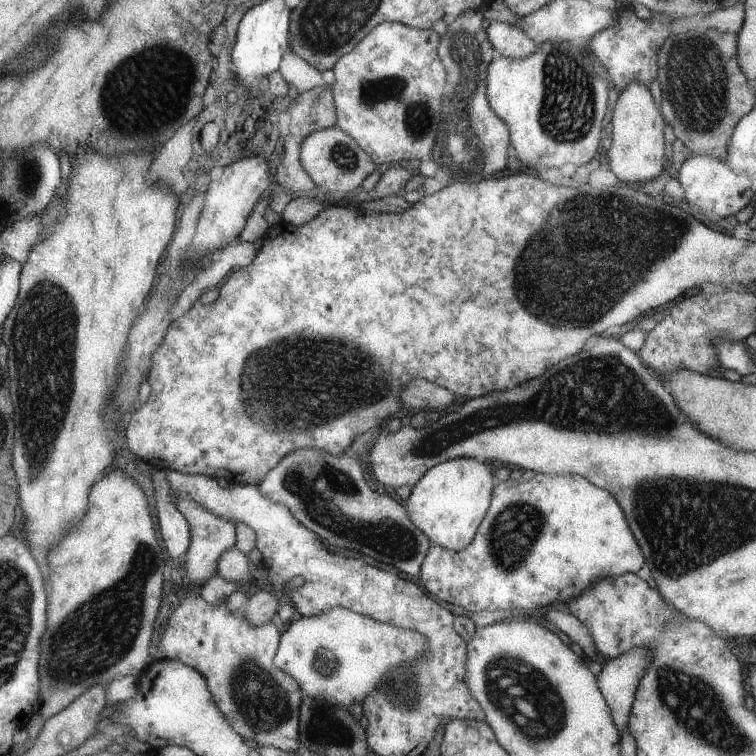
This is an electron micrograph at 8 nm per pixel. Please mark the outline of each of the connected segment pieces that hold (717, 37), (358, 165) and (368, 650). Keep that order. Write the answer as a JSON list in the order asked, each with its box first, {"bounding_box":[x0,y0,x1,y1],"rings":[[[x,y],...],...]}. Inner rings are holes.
[{"bounding_box":[658,28,755,160],"rings":[[[705,28],[705,29],[689,29],[686,32],[681,32],[681,34],[675,34],[666,38],[666,42],[662,44],[663,48],[659,48],[658,52],[658,70],[659,74],[659,86],[661,91],[661,104],[660,112],[662,117],[666,120],[667,124],[671,126],[673,134],[676,140],[679,140],[685,148],[687,148],[689,153],[693,155],[706,154],[707,156],[712,156],[719,158],[719,160],[725,160],[725,152],[727,148],[723,147],[730,142],[730,136],[734,132],[734,128],[737,126],[739,120],[743,118],[746,114],[751,112],[753,108],[753,102],[755,102],[755,92],[751,92],[749,84],[747,84],[747,77],[742,69],[739,68],[738,63],[738,43],[737,36],[733,32],[717,32],[715,28]]]},{"bounding_box":[299,127,376,196],"rings":[[[331,127],[316,130],[301,142],[299,158],[303,172],[313,181],[314,186],[329,196],[346,196],[354,188],[360,187],[361,180],[376,170],[371,157],[359,148],[358,141],[347,136],[340,128]]]},{"bounding_box":[274,606,430,706],"rings":[[[337,606],[285,626],[278,654],[274,655],[275,666],[298,681],[305,698],[323,698],[323,702],[339,706],[352,706],[353,700],[361,700],[365,694],[369,696],[379,688],[375,684],[381,678],[389,680],[390,673],[419,660],[419,656],[427,656],[430,651],[430,641],[422,633],[383,624]]]}]

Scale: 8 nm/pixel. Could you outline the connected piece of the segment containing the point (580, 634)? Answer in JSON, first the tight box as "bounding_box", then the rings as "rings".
{"bounding_box":[542,608,606,664],"rings":[[[547,608],[545,616],[542,616],[551,626],[557,628],[559,632],[563,632],[565,636],[568,636],[571,642],[577,643],[585,658],[588,658],[591,661],[595,661],[603,664],[606,660],[595,650],[593,646],[593,640],[589,638],[589,632],[587,628],[577,620],[573,615],[564,614],[561,611],[557,611],[552,608]]]}

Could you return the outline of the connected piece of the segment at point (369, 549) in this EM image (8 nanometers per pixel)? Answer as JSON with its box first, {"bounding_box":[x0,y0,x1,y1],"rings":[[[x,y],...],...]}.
{"bounding_box":[257,448,430,576],"rings":[[[302,448],[289,452],[266,474],[257,485],[263,496],[279,504],[287,505],[305,528],[333,546],[348,548],[363,556],[373,558],[397,568],[407,576],[417,576],[422,560],[430,550],[425,533],[415,528],[410,514],[399,508],[387,495],[375,494],[365,486],[357,459],[343,453],[333,456],[315,448]]]}

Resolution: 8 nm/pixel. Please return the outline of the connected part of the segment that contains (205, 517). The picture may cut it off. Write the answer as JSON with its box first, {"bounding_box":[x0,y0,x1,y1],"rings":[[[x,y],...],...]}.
{"bounding_box":[175,499,235,594],"rings":[[[178,499],[175,501],[177,512],[185,518],[189,526],[189,548],[185,553],[185,578],[181,594],[186,590],[194,590],[194,586],[200,587],[206,580],[209,580],[213,574],[218,572],[218,560],[227,548],[231,548],[235,544],[233,538],[234,525],[228,520],[220,516],[215,516],[212,512],[207,512],[206,508],[198,505],[194,500]]]}

